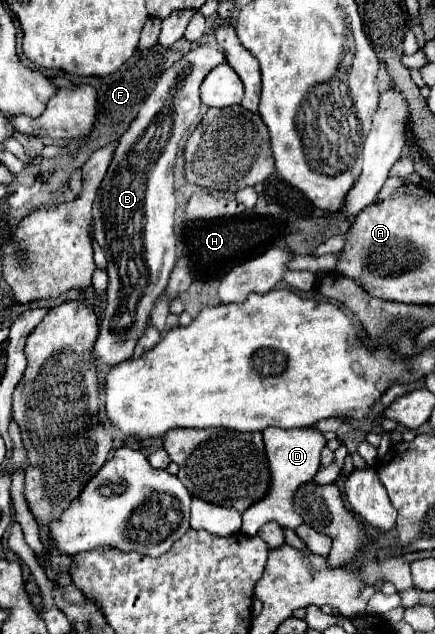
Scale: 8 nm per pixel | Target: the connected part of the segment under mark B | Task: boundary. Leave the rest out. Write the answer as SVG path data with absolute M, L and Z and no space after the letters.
M201 45L169 67L143 103L139 115L119 139L107 175L93 203L95 239L107 257L107 309L101 319L93 357L105 365L131 359L143 335L153 301L165 291L169 273L177 261L177 237L173 233L175 193L173 165L179 139L199 115L199 85L207 73L225 61L221 49Z

